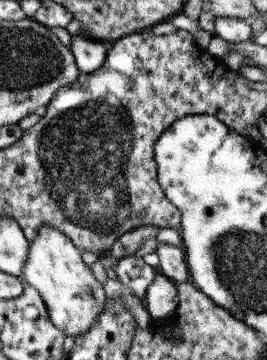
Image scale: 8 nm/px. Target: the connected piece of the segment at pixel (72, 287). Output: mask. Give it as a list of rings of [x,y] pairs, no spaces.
[[[44,226],[30,242],[22,281],[39,291],[50,320],[66,334],[84,334],[104,310],[106,295],[103,284],[94,278],[90,266],[82,259],[82,251],[60,230],[60,226]]]

